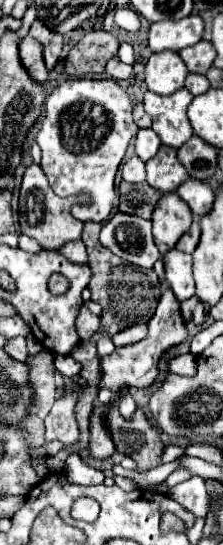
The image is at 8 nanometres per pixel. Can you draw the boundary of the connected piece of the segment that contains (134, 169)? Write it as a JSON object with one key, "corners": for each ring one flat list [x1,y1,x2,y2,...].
{"corners":[[136,155,122,165,122,179,128,183,142,183,146,179,144,163]]}

